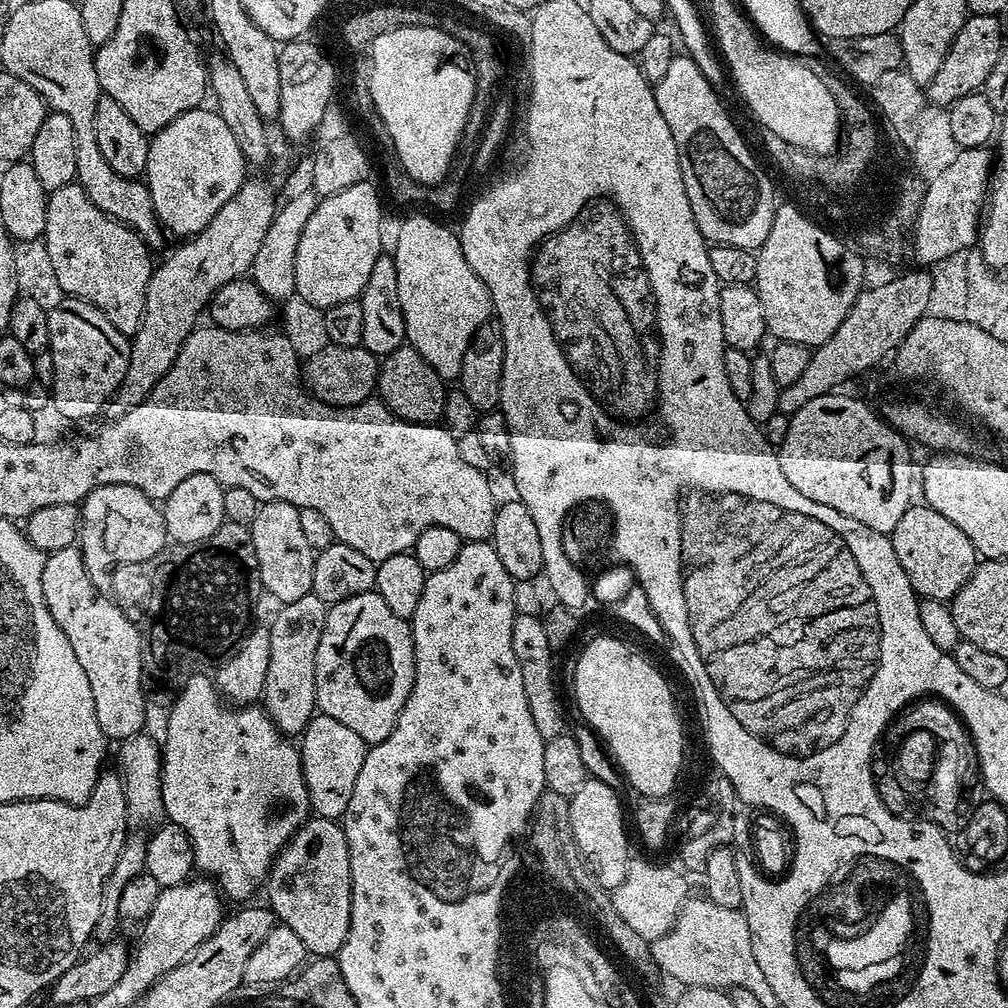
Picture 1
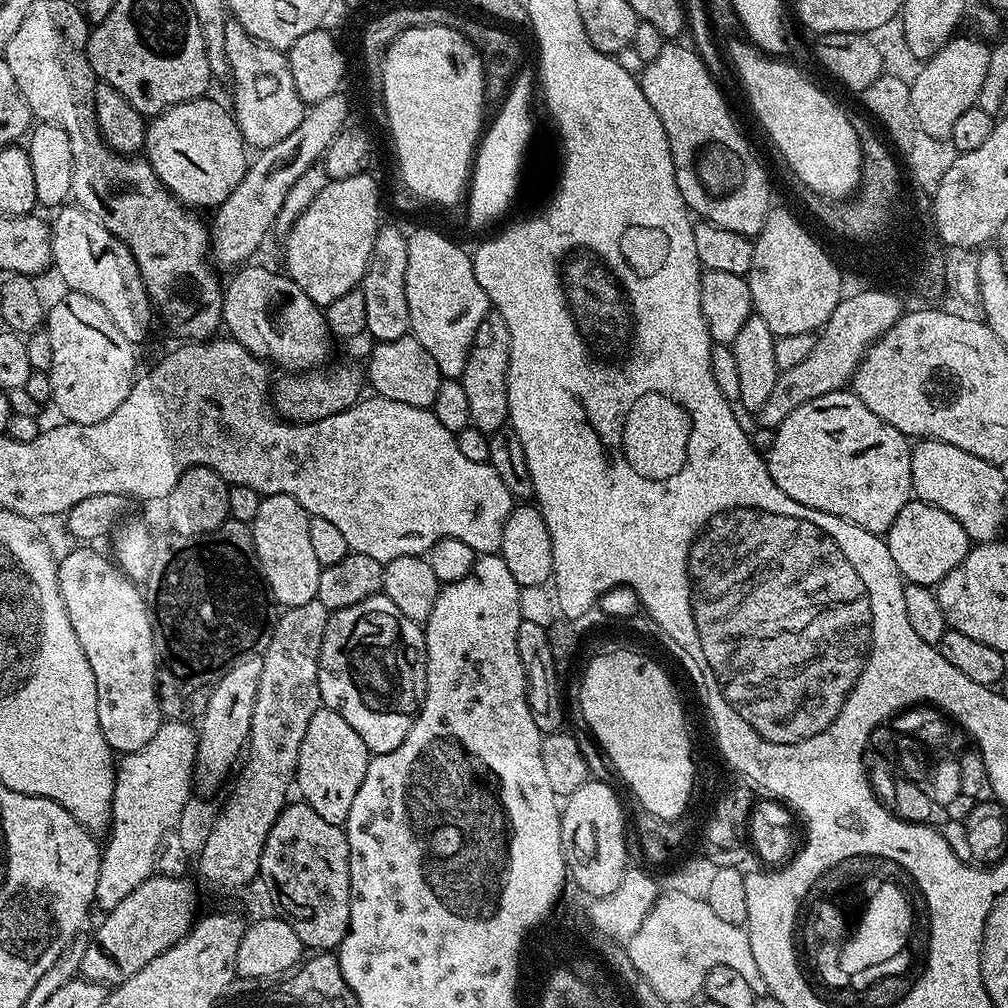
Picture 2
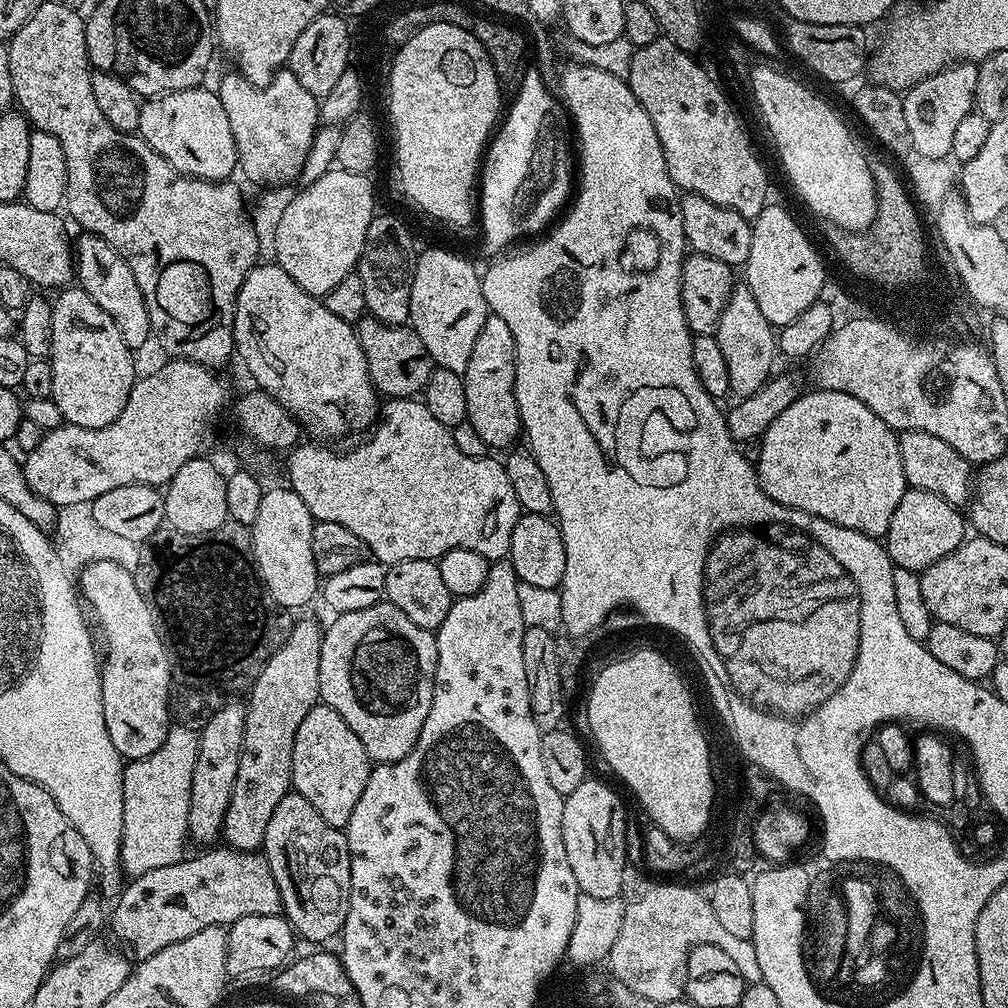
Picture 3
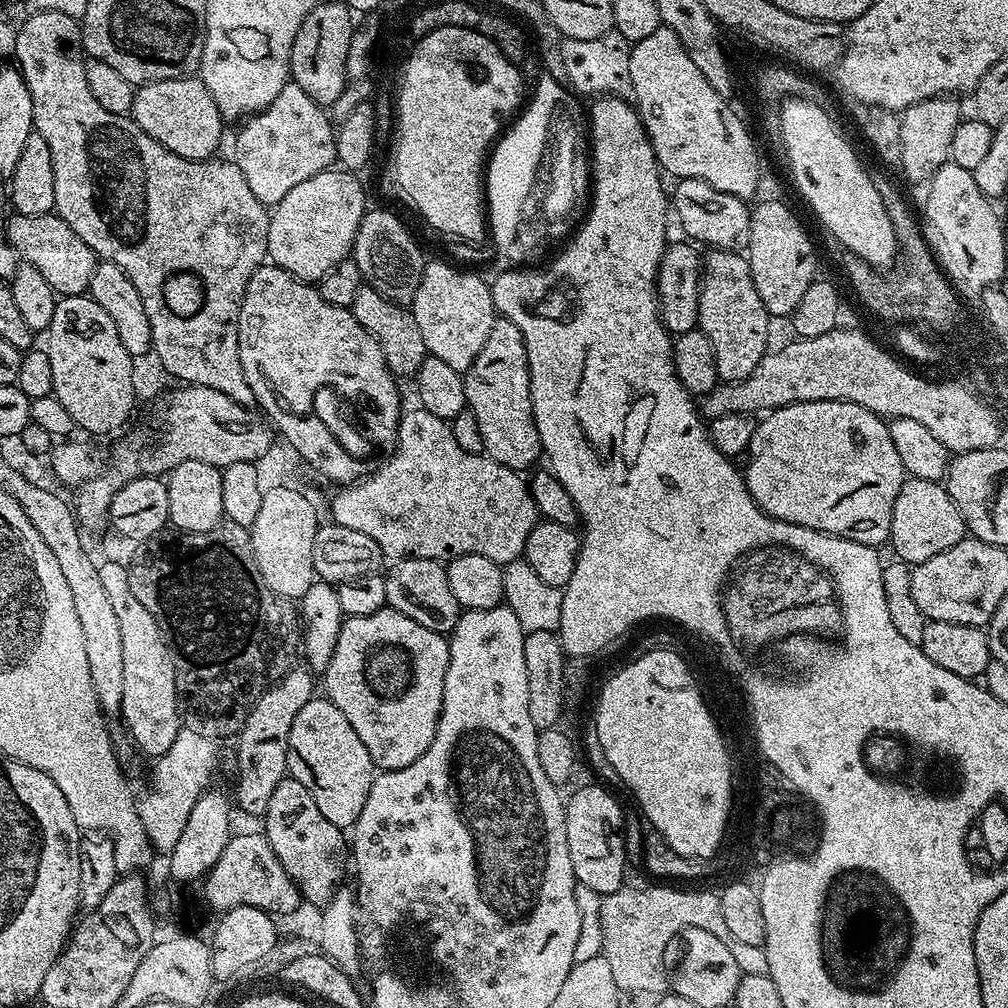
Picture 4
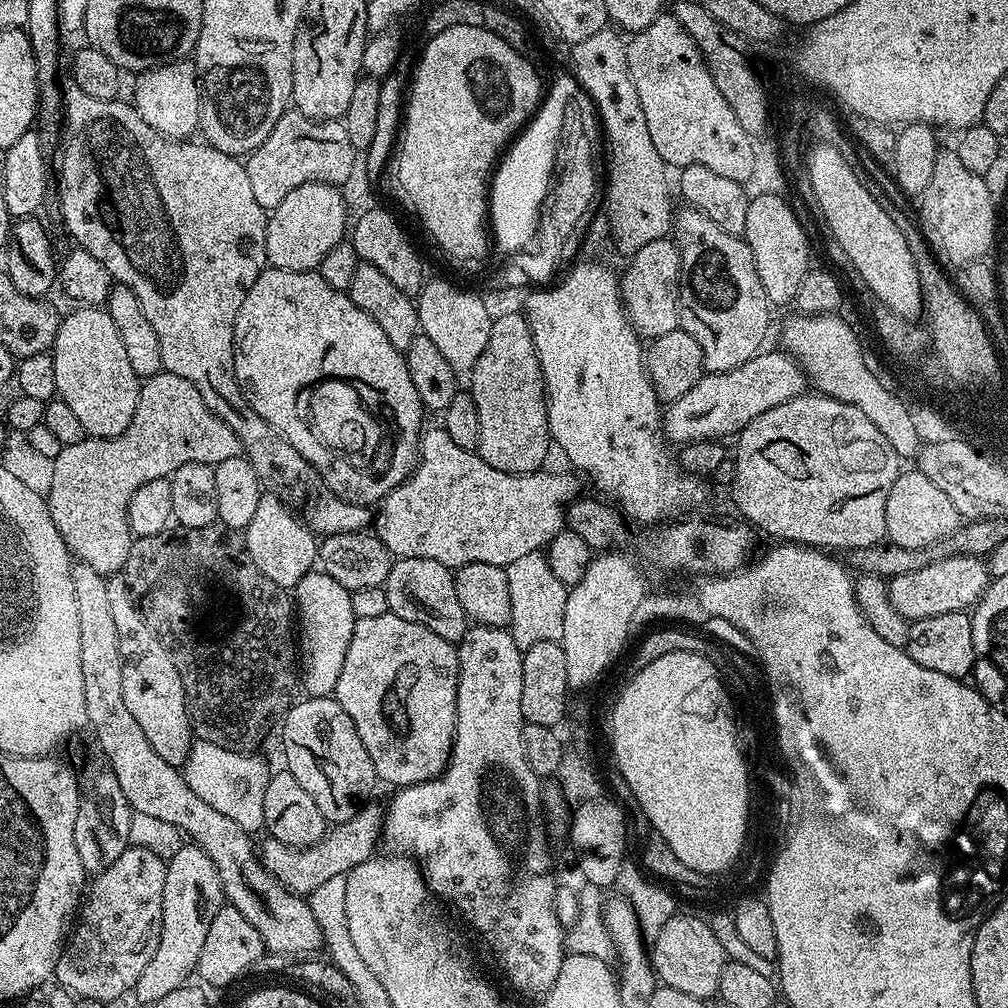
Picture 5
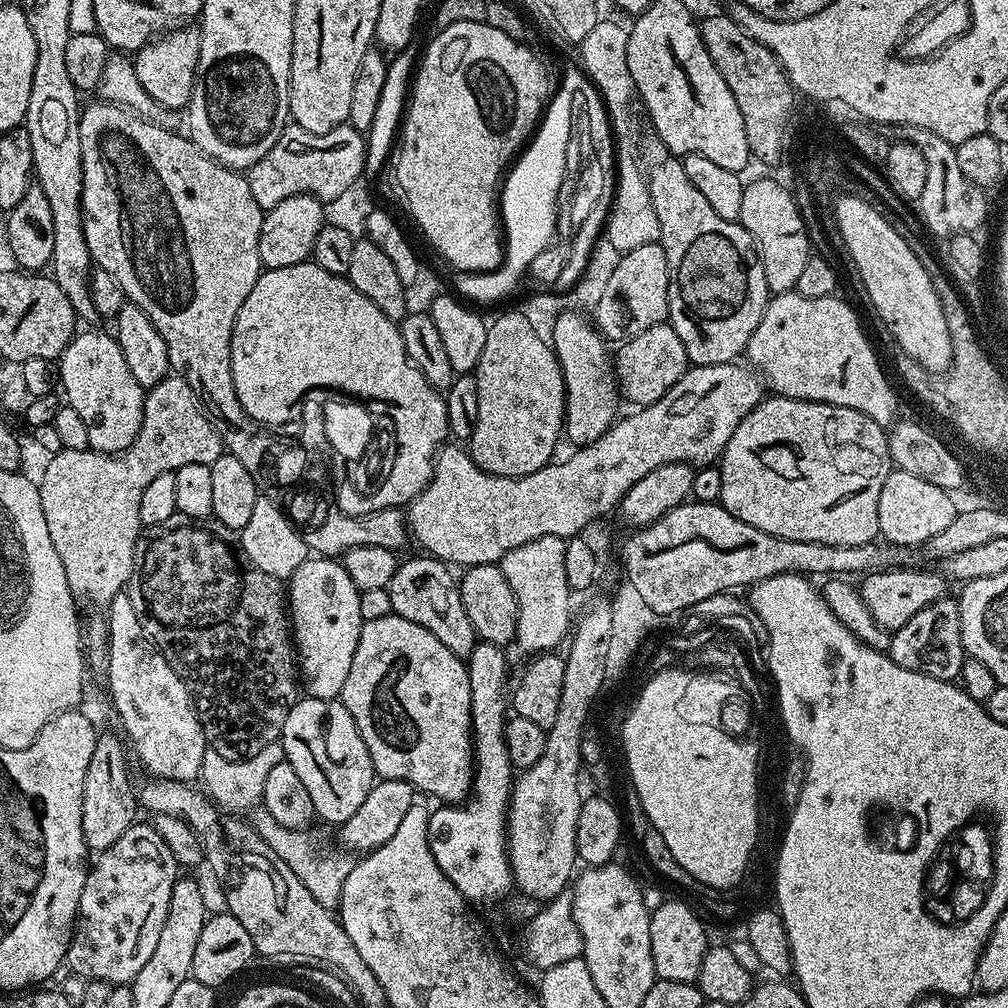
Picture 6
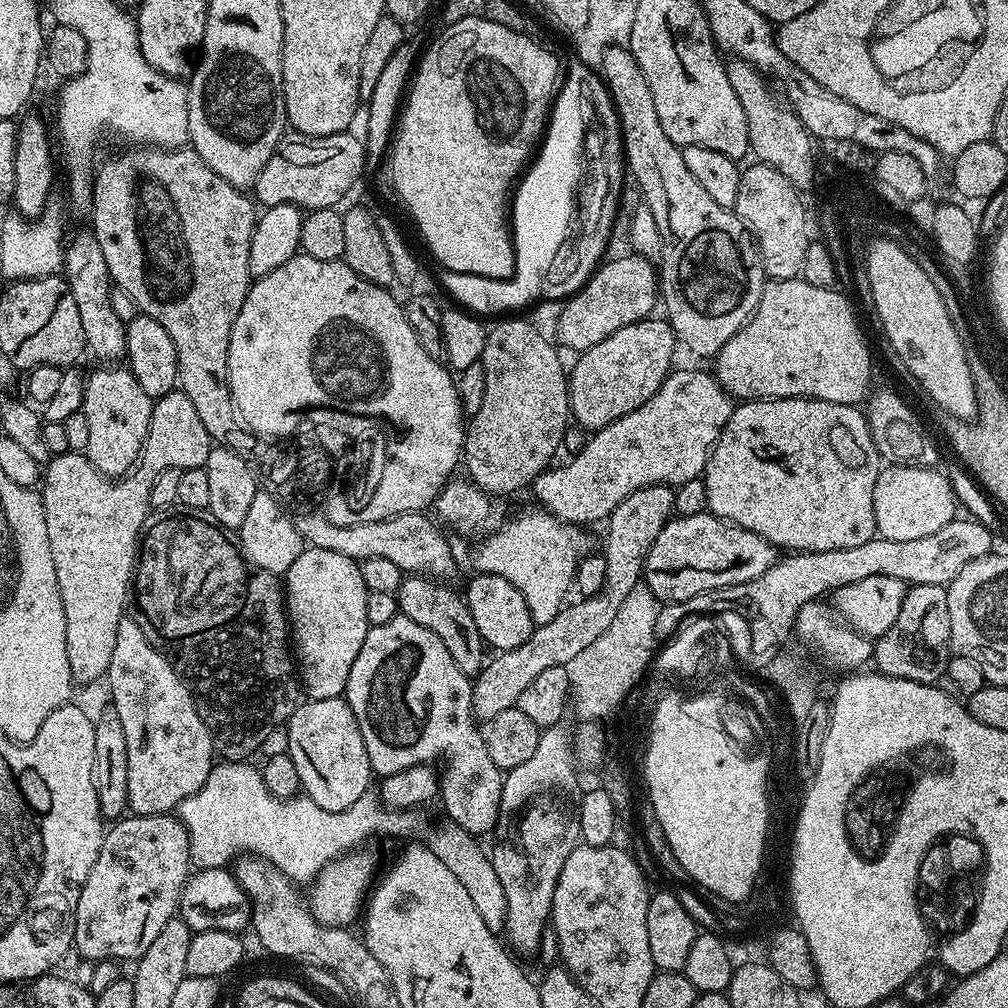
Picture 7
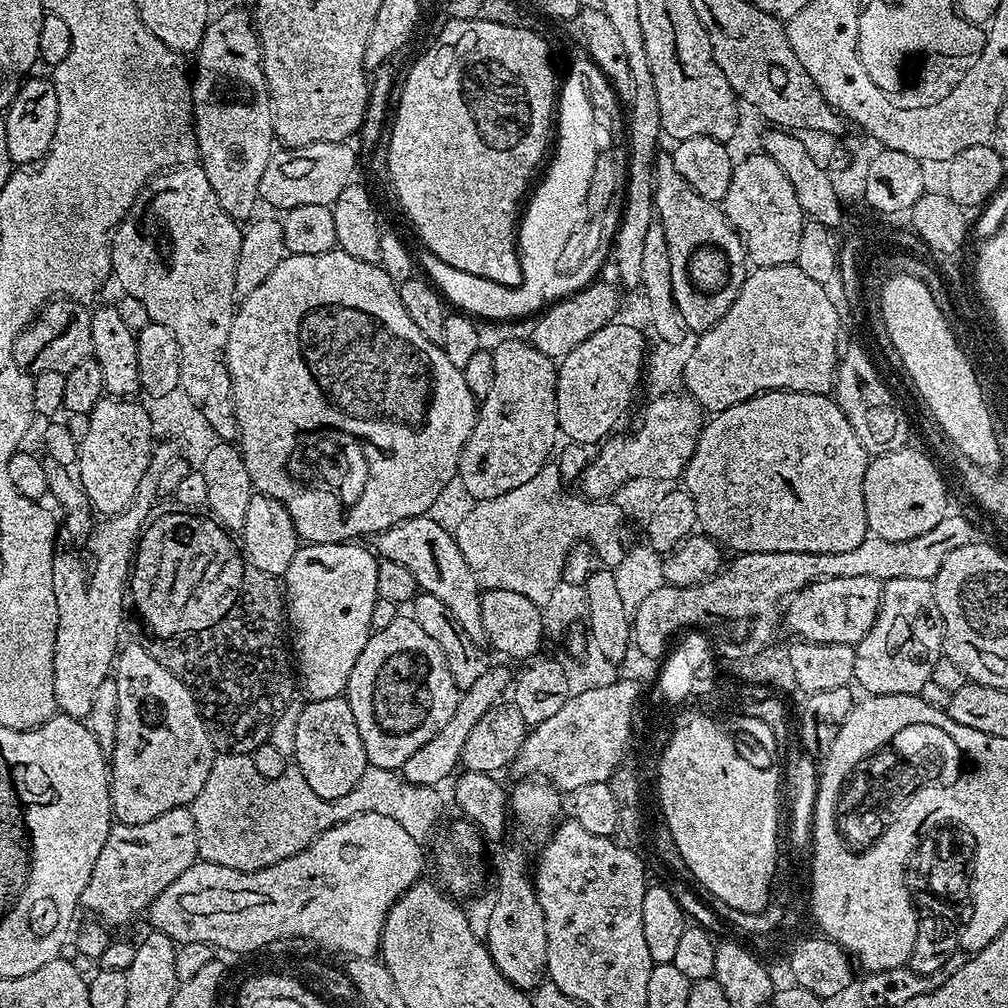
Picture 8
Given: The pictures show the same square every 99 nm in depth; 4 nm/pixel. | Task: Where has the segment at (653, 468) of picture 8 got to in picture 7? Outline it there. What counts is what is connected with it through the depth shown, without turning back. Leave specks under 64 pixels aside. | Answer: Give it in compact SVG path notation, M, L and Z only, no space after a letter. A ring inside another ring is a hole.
M699 367L690 370L673 370L662 382L662 386L638 410L630 410L622 418L610 422L610 426L591 433L585 442L585 448L576 455L569 455L561 468L549 467L536 480L534 491L540 499L539 507L543 511L564 520L568 524L589 526L607 521L611 512L628 495L643 487L655 484L679 486L699 480L712 453L712 447L718 442L726 422L734 407L733 397L724 391L711 371L702 372Z

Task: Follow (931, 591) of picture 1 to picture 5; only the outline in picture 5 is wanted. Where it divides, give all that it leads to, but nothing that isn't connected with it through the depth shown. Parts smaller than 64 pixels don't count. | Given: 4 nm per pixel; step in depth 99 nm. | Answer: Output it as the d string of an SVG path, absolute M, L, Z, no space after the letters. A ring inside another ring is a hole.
M918 470L901 471L896 477L894 486L890 486L890 494L886 498L886 530L887 539L898 546L907 548L921 548L930 546L950 533L955 532L962 523L959 510L946 498L943 490L938 490L926 474Z

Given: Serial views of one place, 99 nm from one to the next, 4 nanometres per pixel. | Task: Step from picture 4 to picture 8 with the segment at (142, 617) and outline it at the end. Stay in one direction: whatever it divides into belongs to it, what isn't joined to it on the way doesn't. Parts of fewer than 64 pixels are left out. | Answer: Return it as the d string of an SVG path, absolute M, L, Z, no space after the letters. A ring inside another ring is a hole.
M125 643L119 649L114 665L114 678L118 682L118 730L110 753L110 787L112 814L122 824L150 822L150 818L158 818L166 810L192 805L198 794L202 794L206 778L210 778L214 759L212 739L200 717L200 706L192 689L159 664L143 643L135 643Z

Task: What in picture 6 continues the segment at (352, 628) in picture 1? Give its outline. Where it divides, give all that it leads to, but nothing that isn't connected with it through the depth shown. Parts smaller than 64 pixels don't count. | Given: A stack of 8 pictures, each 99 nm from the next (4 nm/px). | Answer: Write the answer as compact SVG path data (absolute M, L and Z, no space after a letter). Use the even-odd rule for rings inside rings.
M395 614L386 618L365 620L360 627L358 650L354 650L354 662L350 662L350 675L346 678L346 686L340 691L339 699L343 700L346 710L354 718L358 730L362 734L362 742L366 742L366 750L370 750L372 768L377 777L382 780L401 780L410 782L412 787L429 797L437 796L440 802L448 806L456 806L468 799L472 790L472 777L474 775L474 757L472 755L472 711L470 710L470 678L465 661L456 656L430 630L422 630L418 622L406 622L406 618Z

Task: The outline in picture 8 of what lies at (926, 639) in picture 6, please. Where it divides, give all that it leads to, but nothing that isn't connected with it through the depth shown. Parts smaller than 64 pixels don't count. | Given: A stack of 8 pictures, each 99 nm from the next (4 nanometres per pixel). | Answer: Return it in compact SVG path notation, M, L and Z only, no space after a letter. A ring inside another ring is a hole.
M894 578L885 580L880 594L880 609L876 615L874 626L862 638L862 642L854 645L853 681L865 688L868 696L885 696L886 694L923 693L932 682L934 662L942 658L944 650L944 623L942 614L938 614L938 602L934 598L934 586L931 580L922 578Z

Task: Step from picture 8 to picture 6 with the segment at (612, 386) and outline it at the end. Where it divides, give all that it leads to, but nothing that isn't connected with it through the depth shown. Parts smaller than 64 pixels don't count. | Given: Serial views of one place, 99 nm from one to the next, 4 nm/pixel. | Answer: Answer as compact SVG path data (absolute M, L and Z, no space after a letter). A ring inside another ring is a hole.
M667 322L658 326L650 326L650 330L646 330L637 336L629 336L619 345L619 348L620 353L615 353L614 356L614 371L618 377L618 388L623 399L627 403L629 400L632 406L643 406L658 402L658 398L665 396L674 386L674 382L678 382L678 378L682 378L682 374L687 372L690 367L686 346L682 346L682 338L678 338L678 334L674 334L671 324Z

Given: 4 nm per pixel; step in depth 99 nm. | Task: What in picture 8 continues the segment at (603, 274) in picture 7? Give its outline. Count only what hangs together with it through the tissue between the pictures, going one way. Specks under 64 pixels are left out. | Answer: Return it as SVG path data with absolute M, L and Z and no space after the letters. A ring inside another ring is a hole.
M593 282L577 293L555 301L547 311L537 315L536 325L532 328L532 336L530 335L530 343L551 360L559 362L566 354L570 354L570 350L574 350L574 346L582 346L582 342L590 338L590 334L602 330L602 326L613 323L617 319L616 311L619 308L620 296L611 286Z

